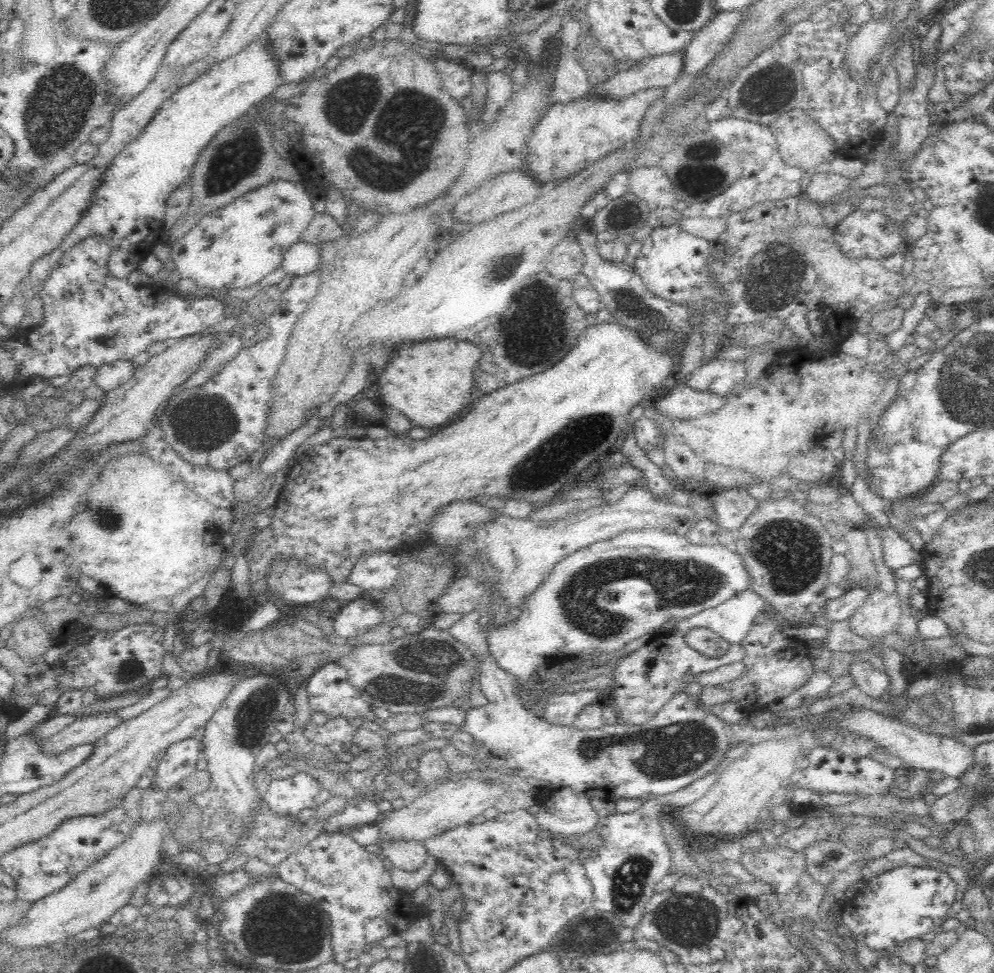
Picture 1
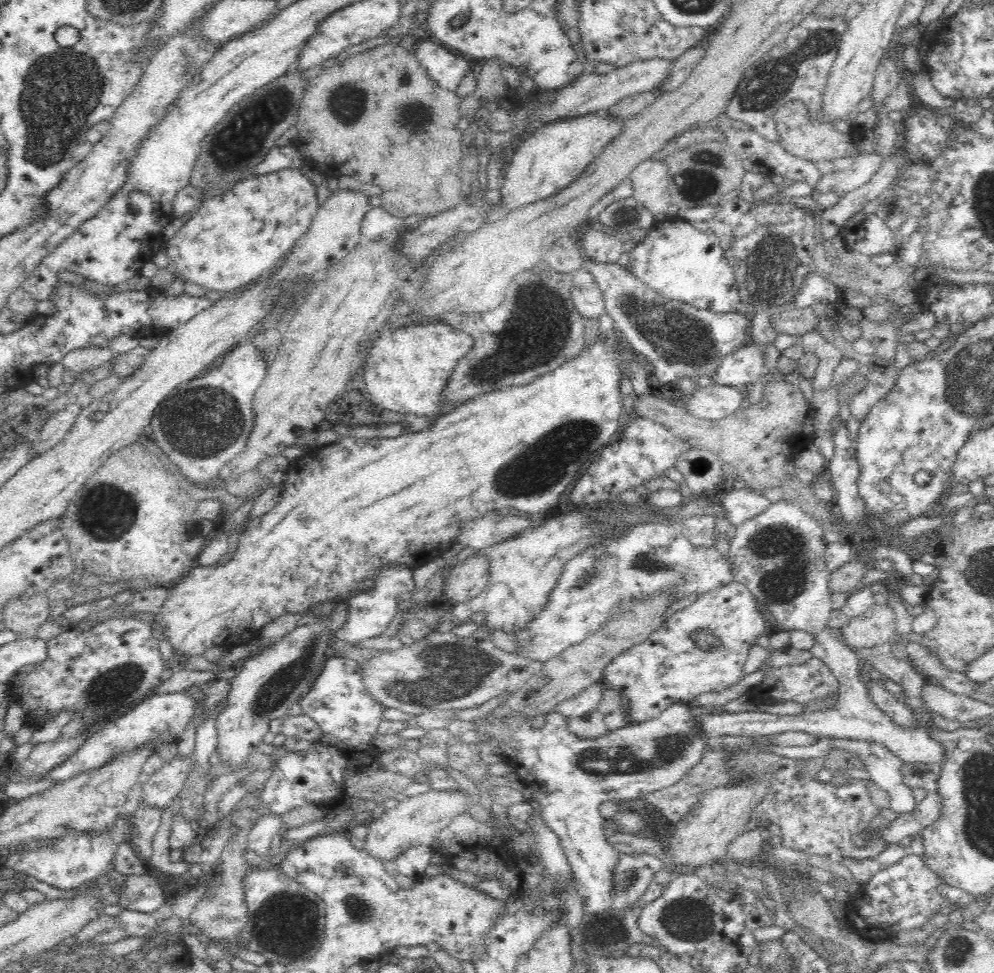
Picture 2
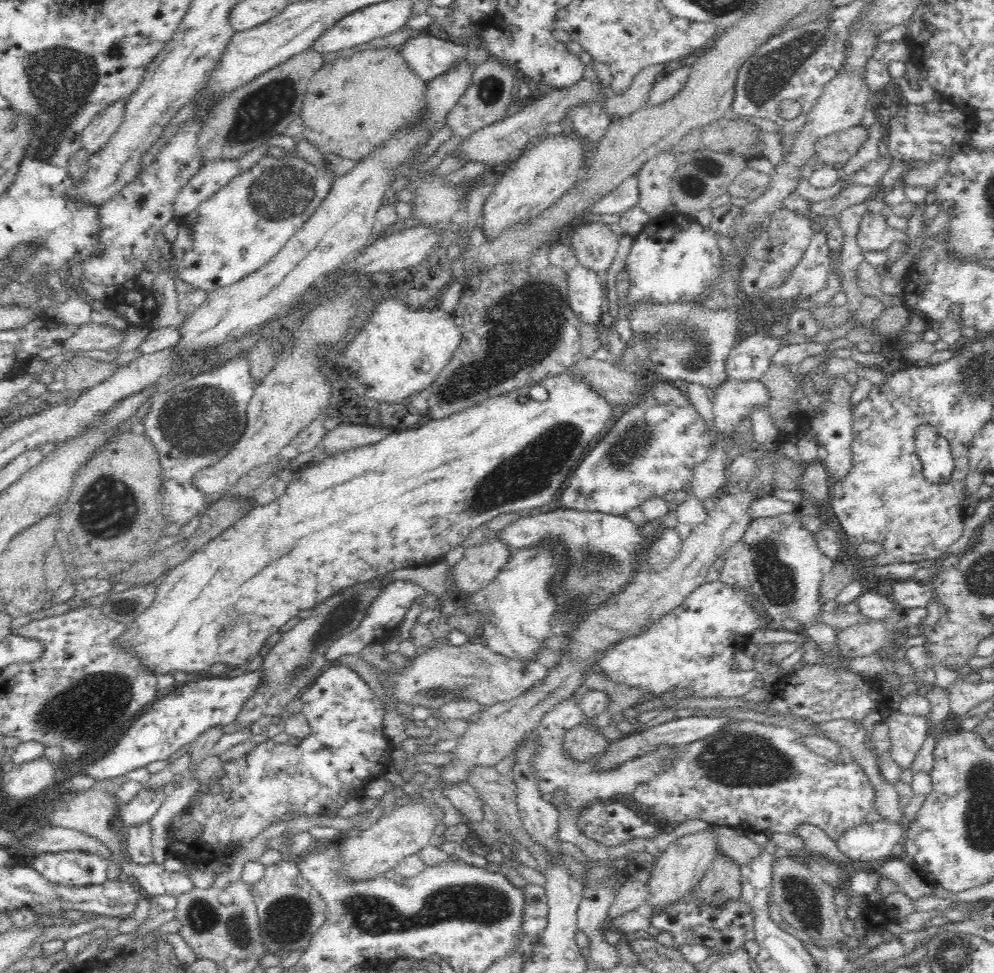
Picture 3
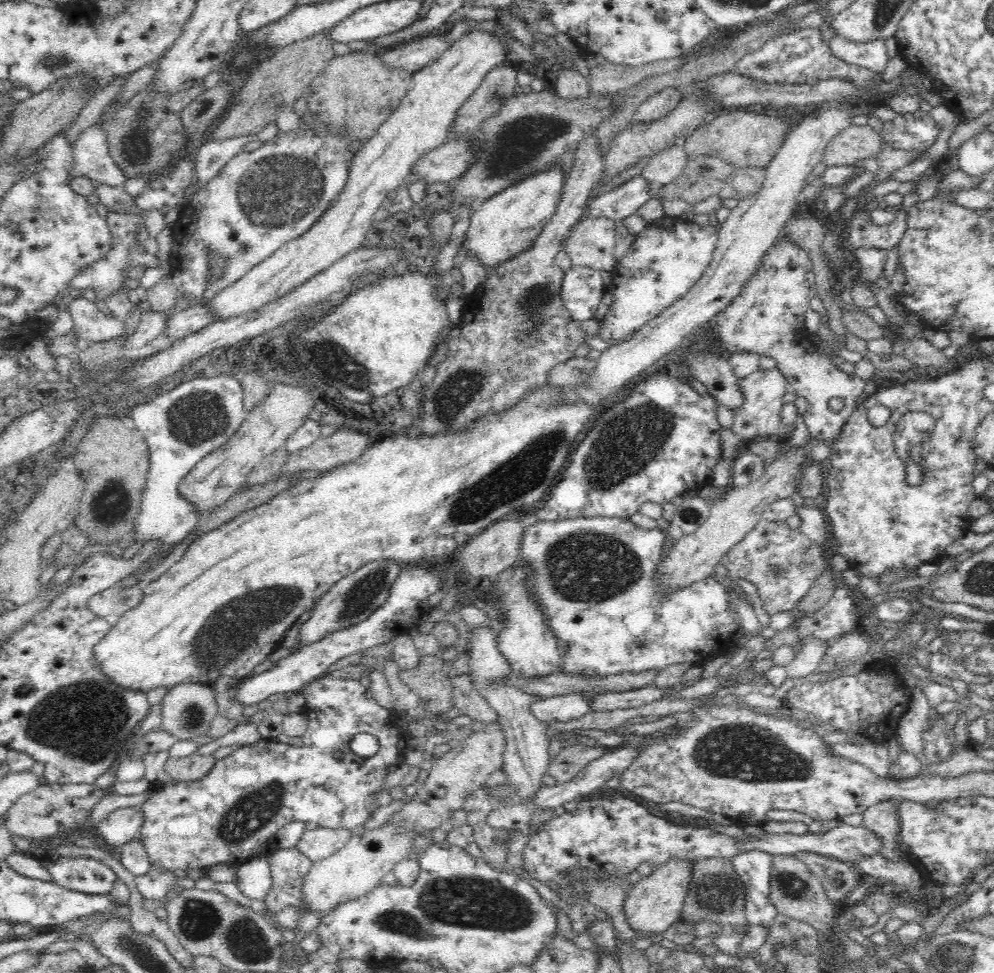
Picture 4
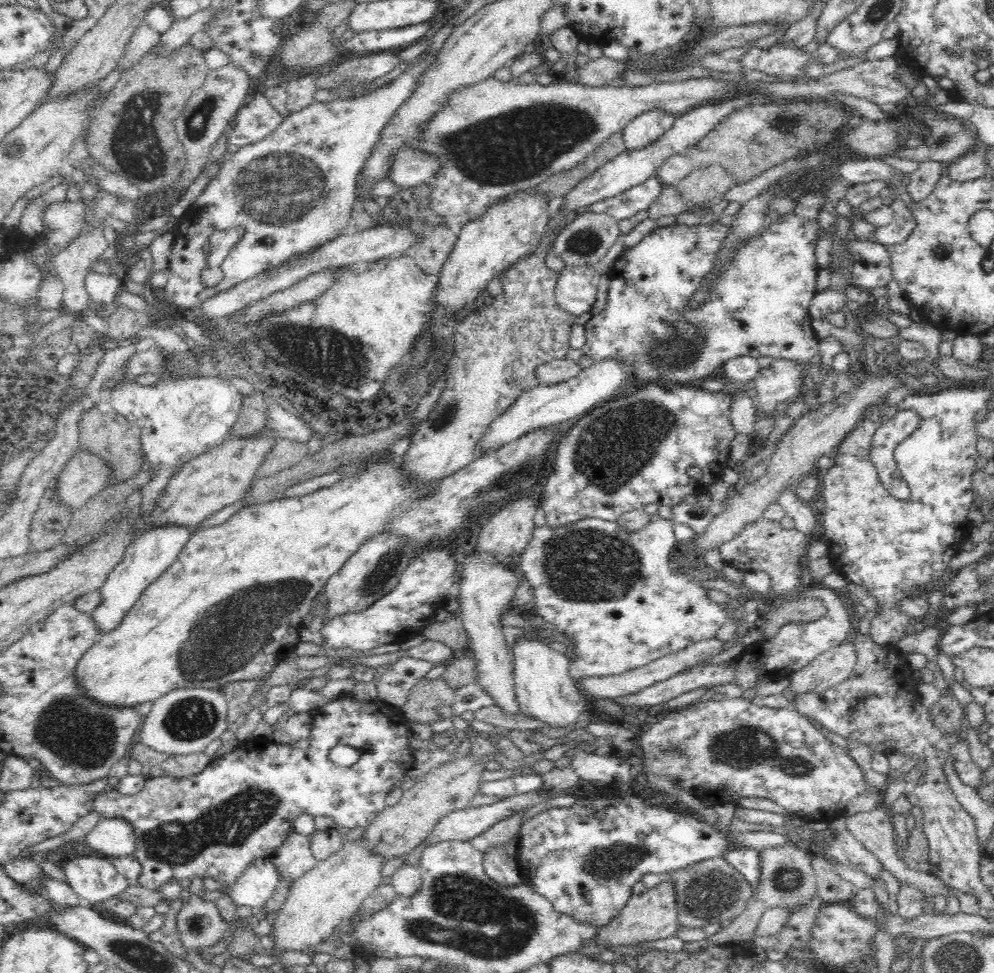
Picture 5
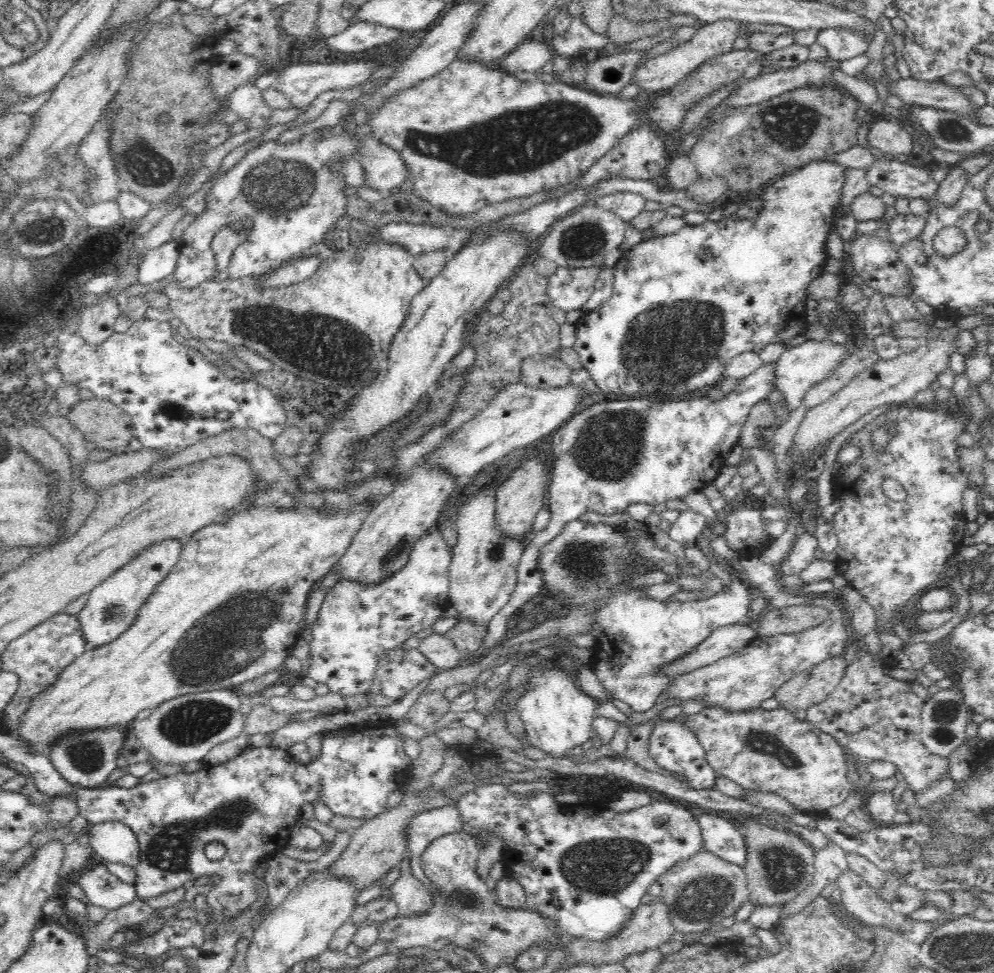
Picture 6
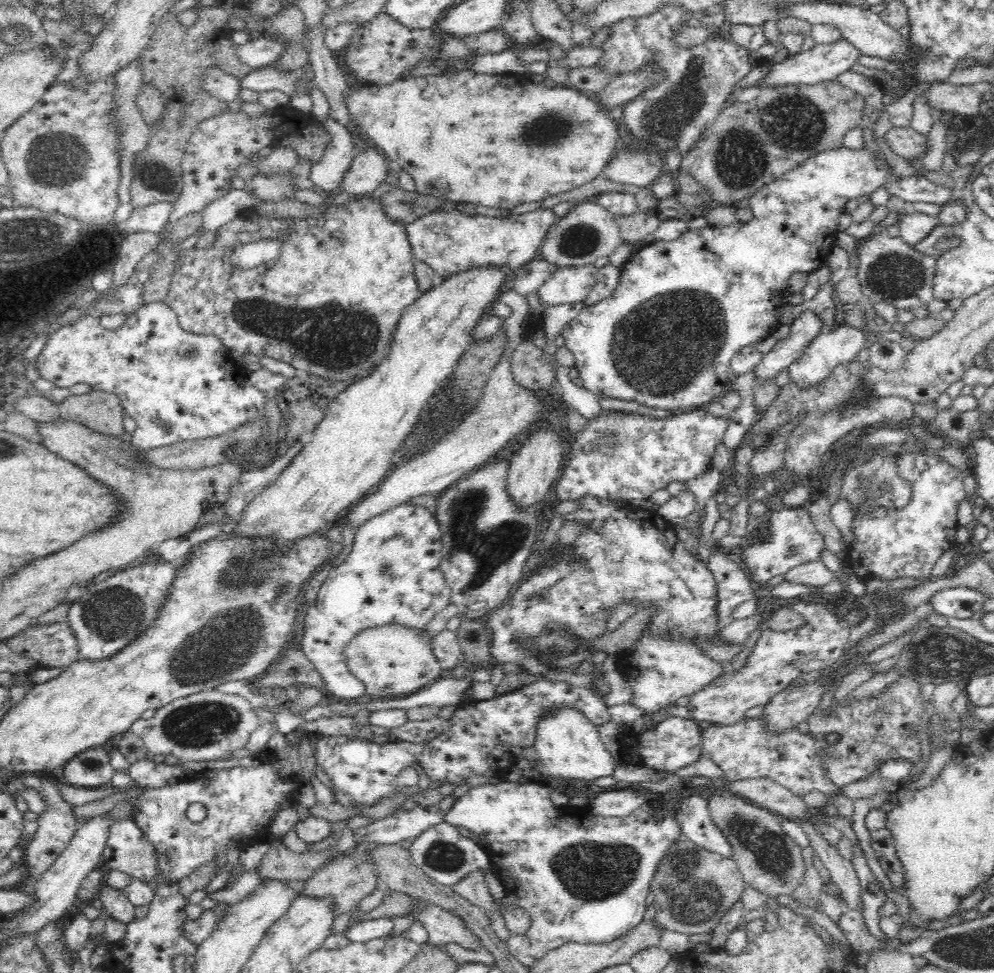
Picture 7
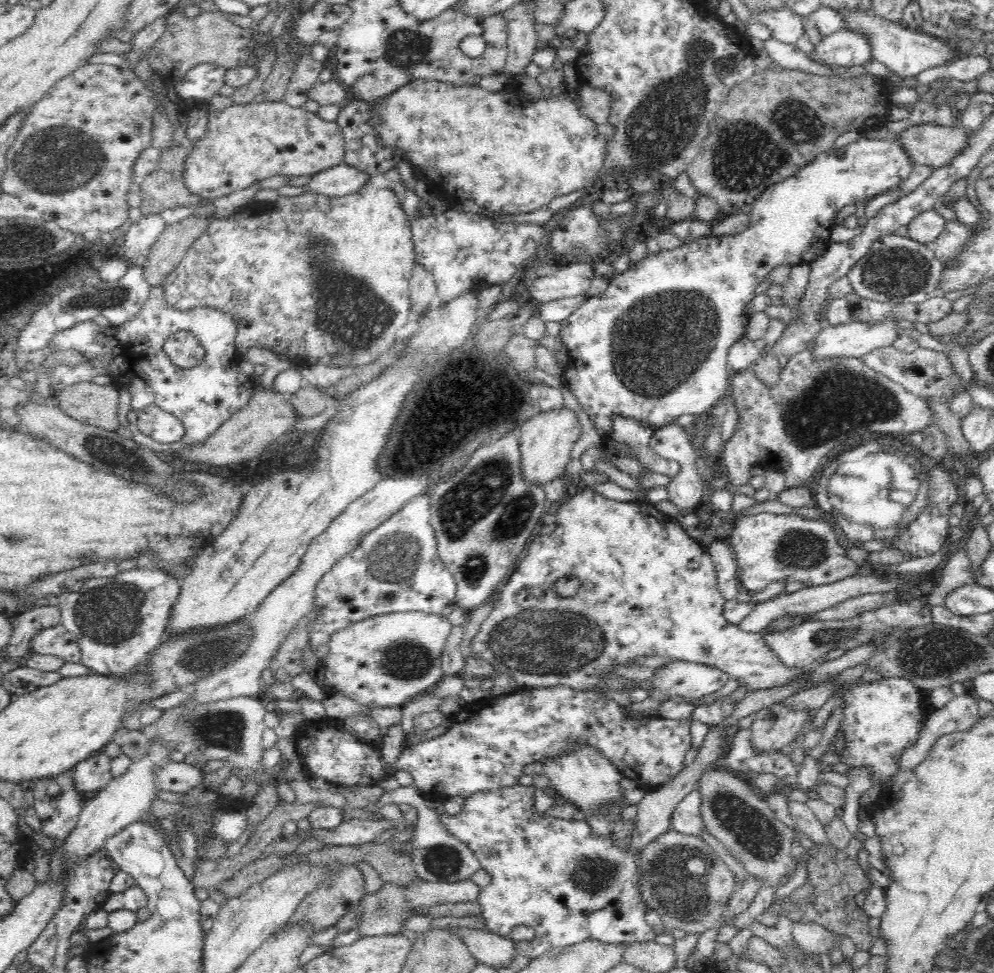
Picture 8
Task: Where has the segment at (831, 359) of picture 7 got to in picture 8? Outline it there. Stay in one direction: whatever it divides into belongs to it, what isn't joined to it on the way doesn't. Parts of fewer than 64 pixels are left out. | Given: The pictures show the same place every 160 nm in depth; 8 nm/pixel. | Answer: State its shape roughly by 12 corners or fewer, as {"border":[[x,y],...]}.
{"border":[[900,320],[825,325],[813,358],[861,358],[904,332]]}

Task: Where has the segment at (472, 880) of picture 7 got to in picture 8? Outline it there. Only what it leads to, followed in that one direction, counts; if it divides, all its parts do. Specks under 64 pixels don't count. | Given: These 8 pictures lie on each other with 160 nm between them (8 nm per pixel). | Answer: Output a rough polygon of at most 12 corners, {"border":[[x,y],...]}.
{"border":[[471,879],[386,883],[358,908],[361,937],[400,933],[435,904],[476,902]]}

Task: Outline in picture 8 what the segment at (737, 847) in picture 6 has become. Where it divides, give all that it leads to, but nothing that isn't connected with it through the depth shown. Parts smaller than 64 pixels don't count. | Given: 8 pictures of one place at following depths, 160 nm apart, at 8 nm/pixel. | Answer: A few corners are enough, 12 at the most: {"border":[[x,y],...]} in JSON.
{"border":[[694,790],[672,812],[671,830],[702,836],[702,795]]}

